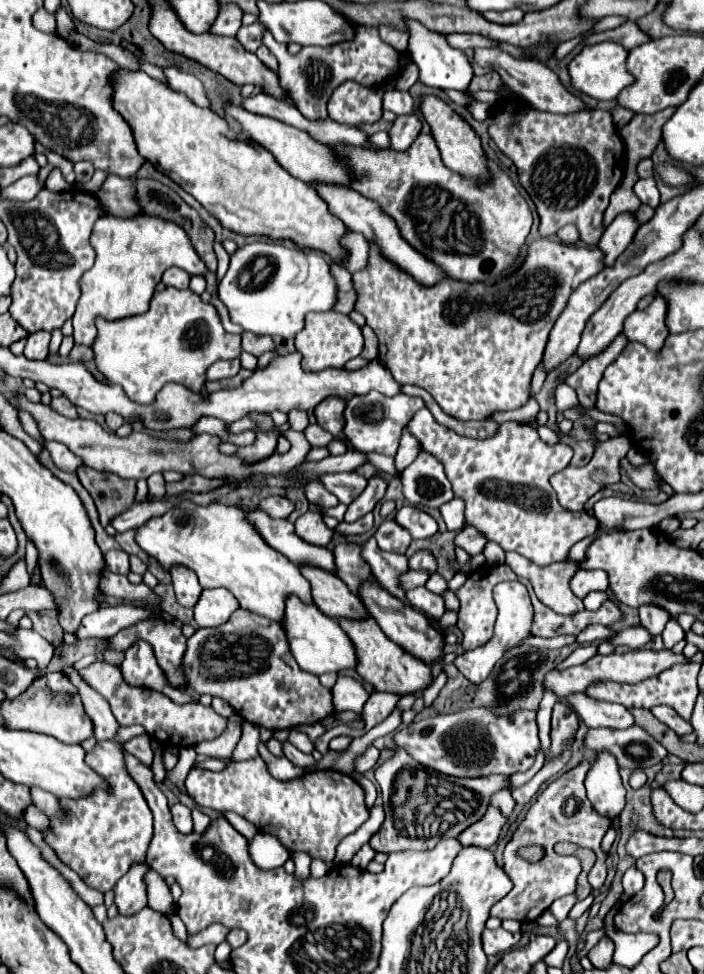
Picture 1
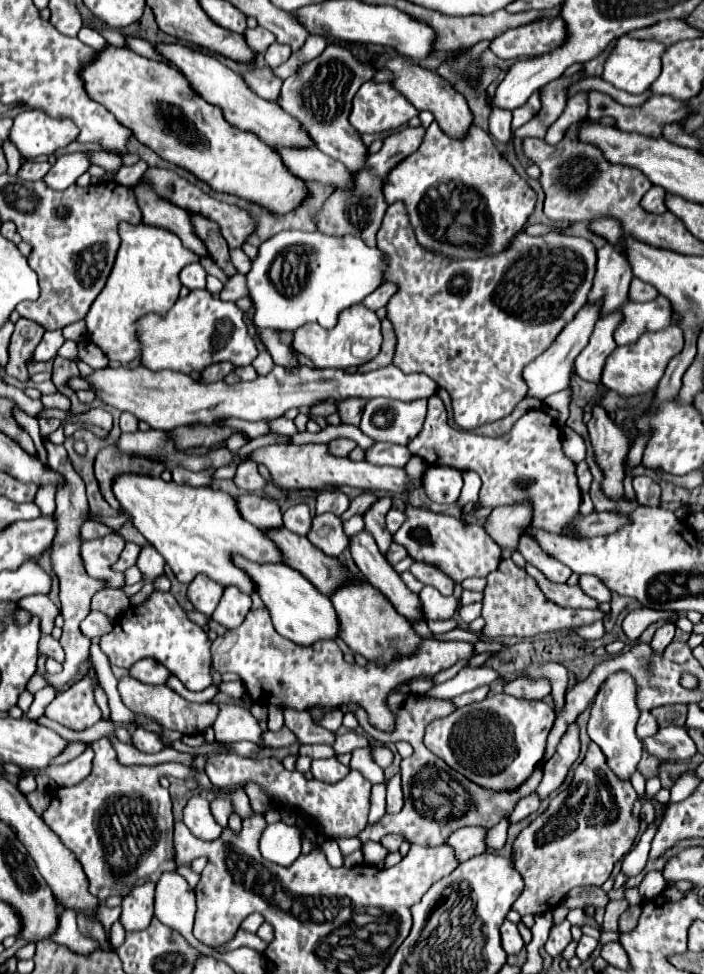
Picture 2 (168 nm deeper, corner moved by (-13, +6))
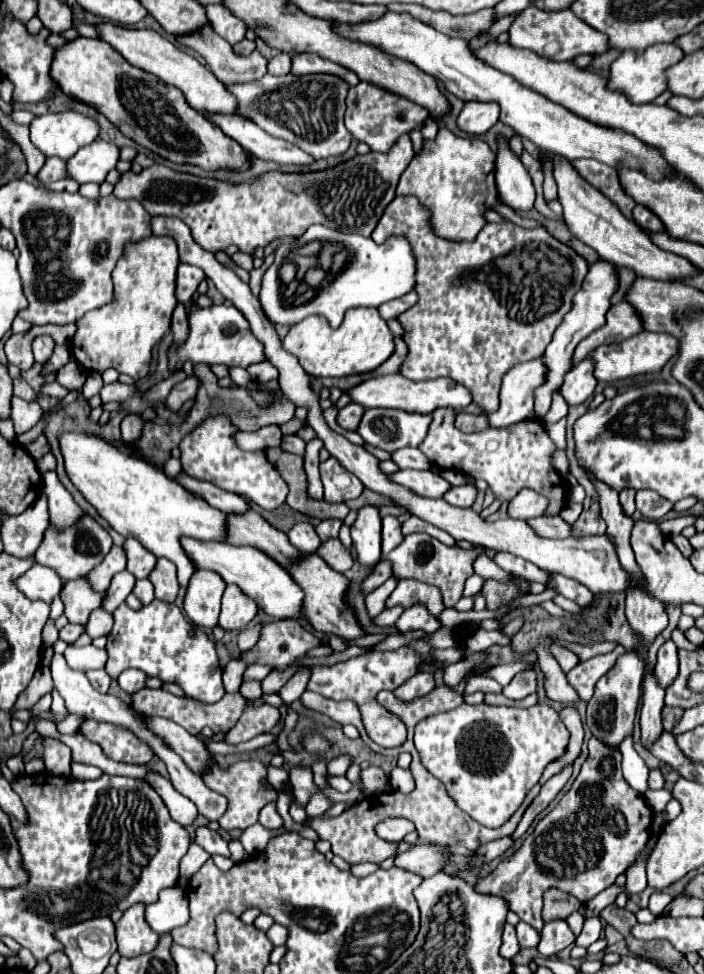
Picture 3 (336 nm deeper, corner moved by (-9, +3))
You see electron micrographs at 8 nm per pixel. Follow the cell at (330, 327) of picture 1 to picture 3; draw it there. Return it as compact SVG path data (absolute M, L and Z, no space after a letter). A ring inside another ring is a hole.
M351 308L347 310L339 328L331 328L323 316L309 316L301 320L297 326L289 328L287 336L283 338L283 346L297 356L303 370L311 376L343 378L379 368L395 350L393 338L393 332L377 308Z

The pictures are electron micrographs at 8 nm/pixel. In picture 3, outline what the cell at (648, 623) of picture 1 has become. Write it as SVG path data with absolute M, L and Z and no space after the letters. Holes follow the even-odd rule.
M667 640L659 652L657 652L657 666L655 666L655 678L657 684L667 690L673 684L673 678L679 674L679 658L677 658L677 646L673 640Z

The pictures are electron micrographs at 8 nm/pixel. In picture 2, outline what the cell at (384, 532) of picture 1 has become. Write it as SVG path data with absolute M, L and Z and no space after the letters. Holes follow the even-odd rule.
M391 543L391 547L389 547L389 553L387 553L387 559L389 559L389 563L391 565L395 565L395 563L399 563L401 559L405 559L407 557L407 551L405 551L405 547L401 547L399 543Z

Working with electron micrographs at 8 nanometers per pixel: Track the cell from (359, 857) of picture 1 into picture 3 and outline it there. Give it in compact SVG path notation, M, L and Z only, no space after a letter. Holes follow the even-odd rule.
M385 818L375 828L377 836L381 836L383 840L389 840L389 842L401 842L403 836L413 830L415 830L415 826L407 818Z

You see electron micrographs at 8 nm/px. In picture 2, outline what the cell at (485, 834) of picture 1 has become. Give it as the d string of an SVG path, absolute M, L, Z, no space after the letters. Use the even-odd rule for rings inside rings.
M463 827L463 829L457 829L447 839L447 843L455 849L455 855L459 861L467 861L475 855L481 855L487 849L485 837L487 837L487 831L483 827Z

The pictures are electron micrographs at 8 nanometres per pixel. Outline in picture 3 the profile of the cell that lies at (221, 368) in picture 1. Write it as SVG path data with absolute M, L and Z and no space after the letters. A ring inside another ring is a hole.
M193 376L177 382L177 384L173 386L173 390L169 392L169 396L165 398L165 406L169 406L171 410L179 410L187 400L195 398L197 388L199 388L199 380L193 378Z

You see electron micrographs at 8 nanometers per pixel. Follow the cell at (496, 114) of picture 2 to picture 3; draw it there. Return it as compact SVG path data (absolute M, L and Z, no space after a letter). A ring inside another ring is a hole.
M499 138L495 180L501 202L505 202L509 208L513 208L515 212L529 212L533 208L535 188L531 176L503 138Z

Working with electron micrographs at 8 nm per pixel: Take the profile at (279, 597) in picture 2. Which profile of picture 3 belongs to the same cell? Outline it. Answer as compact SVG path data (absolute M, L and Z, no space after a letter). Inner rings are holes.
M181 538L181 546L185 548L185 554L189 554L189 560L197 570L213 570L217 572L227 584L235 584L241 588L243 594L253 598L257 606L261 606L263 612L275 618L301 618L301 604L303 604L303 590L301 586L289 576L289 572L275 562L273 558L265 556L261 550L253 546L233 546L227 542L201 542L195 538Z

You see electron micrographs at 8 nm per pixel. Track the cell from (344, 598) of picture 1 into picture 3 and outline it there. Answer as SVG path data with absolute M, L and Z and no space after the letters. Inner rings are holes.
M249 510L245 514L229 514L225 524L227 524L225 542L237 546L241 544L257 546L273 560L277 560L281 566L289 566L299 556L299 552L293 546L289 546L287 534L273 528L255 510Z

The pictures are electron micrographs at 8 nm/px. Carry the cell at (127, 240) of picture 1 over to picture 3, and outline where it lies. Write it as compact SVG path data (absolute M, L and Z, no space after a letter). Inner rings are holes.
M151 236L125 248L125 256L113 270L115 304L91 310L75 322L77 334L71 340L71 352L87 372L101 374L107 368L115 368L119 374L127 374L133 380L141 380L149 374L153 346L169 330L177 306L177 266L179 254L173 238Z

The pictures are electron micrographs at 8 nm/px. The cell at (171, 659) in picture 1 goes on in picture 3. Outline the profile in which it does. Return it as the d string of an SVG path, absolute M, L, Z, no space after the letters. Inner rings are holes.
M153 600L151 604L143 606L141 610L131 610L127 604L121 604L113 612L113 618L115 618L115 624L113 624L113 630L107 640L109 660L105 666L105 670L111 678L117 678L127 668L137 668L137 670L143 670L147 676L157 676L163 682L179 684L183 688L183 692L191 698L205 700L205 702L217 702L223 698L225 690L223 690L223 682L221 682L221 666L219 666L217 652L215 652L215 642L199 626L195 626L191 620L187 620L175 604Z

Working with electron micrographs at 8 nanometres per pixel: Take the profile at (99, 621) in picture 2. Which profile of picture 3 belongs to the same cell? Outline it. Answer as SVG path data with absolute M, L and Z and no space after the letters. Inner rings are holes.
M67 624L67 626L61 628L59 638L63 642L67 642L67 644L73 644L81 636L81 632L83 632L83 626L79 626L79 624Z

